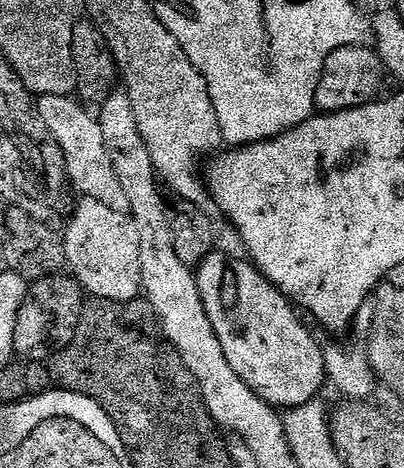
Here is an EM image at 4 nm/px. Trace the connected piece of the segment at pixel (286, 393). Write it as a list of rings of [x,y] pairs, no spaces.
[[[214,250],[200,264],[195,273],[199,294],[206,306],[207,317],[222,342],[223,353],[234,372],[269,405],[280,410],[296,408],[314,400],[327,381],[323,347],[320,348],[311,332],[298,318],[299,313],[287,297],[284,297],[260,269],[247,259],[227,256]]]

